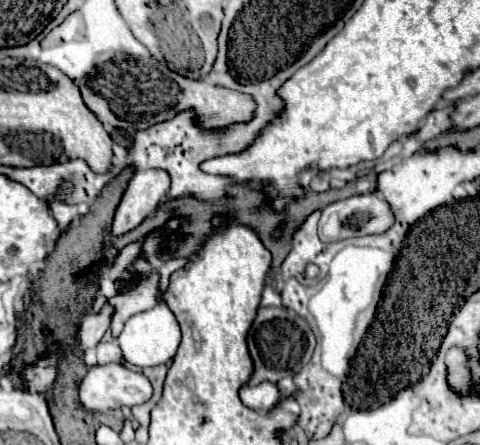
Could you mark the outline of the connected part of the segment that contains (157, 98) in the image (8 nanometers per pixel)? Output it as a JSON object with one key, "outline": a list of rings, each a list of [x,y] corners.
{"outline":[[[151,55],[127,57],[123,61],[107,63],[103,65],[103,69],[95,69],[95,73],[89,73],[87,77],[79,79],[77,87],[81,89],[85,105],[95,113],[97,119],[101,119],[109,133],[115,129],[135,133],[137,129],[147,129],[145,125],[165,121],[167,117],[175,117],[175,113],[181,111],[193,111],[195,121],[203,129],[223,131],[235,123],[251,121],[257,109],[257,103],[251,95],[215,85],[207,79],[187,79],[171,71],[165,63],[157,61]]]}

